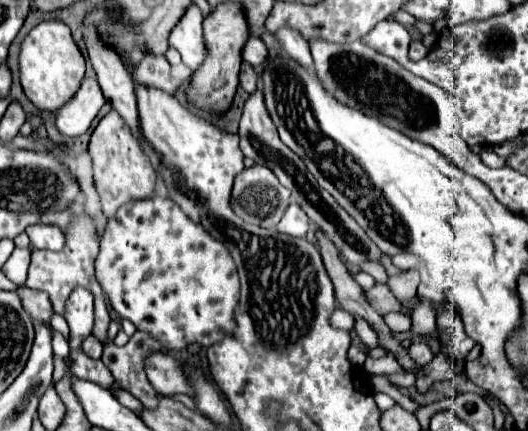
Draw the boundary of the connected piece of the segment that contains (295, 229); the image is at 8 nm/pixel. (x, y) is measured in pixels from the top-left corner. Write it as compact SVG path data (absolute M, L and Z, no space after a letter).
M289 206L287 212L285 212L285 216L281 218L281 222L277 224L277 230L283 232L283 234L287 232L291 236L305 236L307 228L309 228L305 224L307 224L305 212L299 206Z

